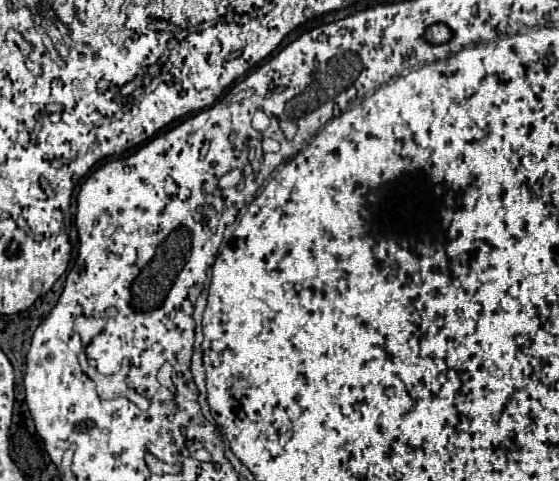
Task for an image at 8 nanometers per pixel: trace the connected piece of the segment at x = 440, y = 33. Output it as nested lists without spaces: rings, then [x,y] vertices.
[[[438,25],[438,27],[428,27],[426,31],[426,39],[432,43],[444,43],[450,39],[450,29],[446,25]]]

